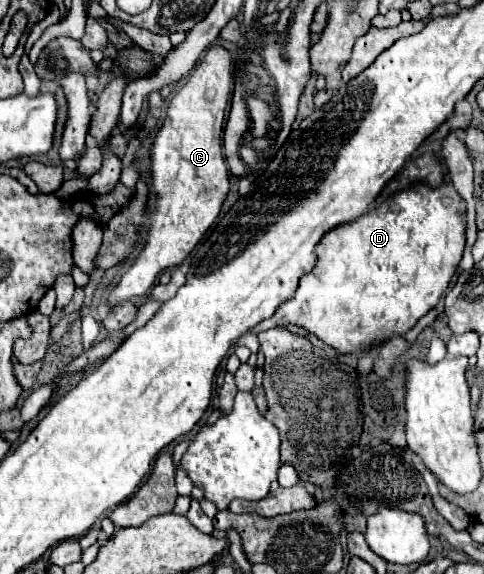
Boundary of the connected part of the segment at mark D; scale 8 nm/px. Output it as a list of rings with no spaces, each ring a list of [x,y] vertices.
[[[443,183],[437,189],[431,189],[427,185],[413,185],[407,191],[395,193],[391,197],[391,201],[385,201],[381,207],[375,207],[375,209],[367,211],[365,217],[359,217],[357,221],[353,221],[349,225],[341,225],[341,227],[329,231],[321,239],[321,243],[315,249],[315,253],[317,253],[317,265],[315,265],[315,269],[311,269],[309,273],[305,273],[301,277],[301,283],[299,283],[299,289],[297,289],[295,297],[289,299],[289,301],[285,301],[285,305],[281,305],[271,319],[275,319],[275,325],[297,325],[297,327],[313,333],[325,345],[333,347],[341,355],[359,353],[359,351],[371,349],[373,345],[383,345],[391,335],[403,335],[403,333],[407,333],[429,309],[433,309],[439,303],[441,295],[449,287],[449,283],[451,283],[451,279],[453,279],[453,275],[455,275],[455,271],[457,271],[457,267],[461,263],[463,249],[465,249],[465,213],[467,213],[465,211],[465,201],[453,189],[451,183]]]

